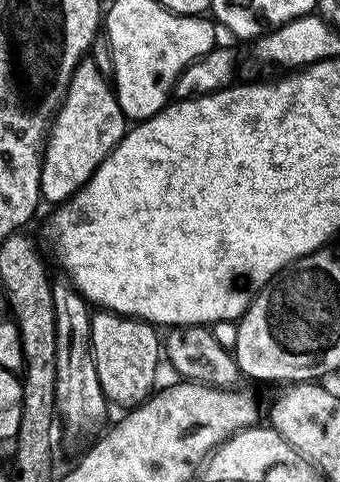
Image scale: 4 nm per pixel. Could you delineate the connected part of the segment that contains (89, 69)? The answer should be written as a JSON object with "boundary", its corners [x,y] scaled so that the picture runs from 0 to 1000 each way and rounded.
{"boundary":[[[268,120],[238,127],[215,147],[203,185],[179,226],[156,245],[144,278],[132,295],[132,320],[121,326],[121,411],[135,425],[165,427],[209,413],[262,376],[268,361],[326,320],[326,311],[368,282],[374,251],[344,210],[344,193],[315,160],[297,151],[291,137]]]}

